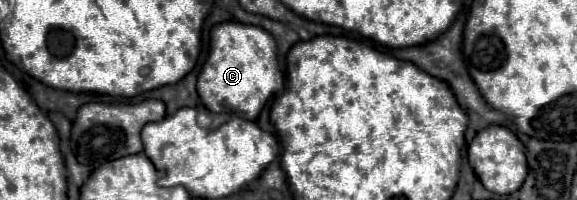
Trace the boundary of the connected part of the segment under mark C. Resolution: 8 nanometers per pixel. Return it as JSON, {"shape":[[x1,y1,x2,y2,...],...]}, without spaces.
{"shape":[[241,22,213,26,209,56,197,78,199,100,209,112,233,110,247,120,257,120,265,102,283,88,285,80,277,64,275,40,267,30]]}

